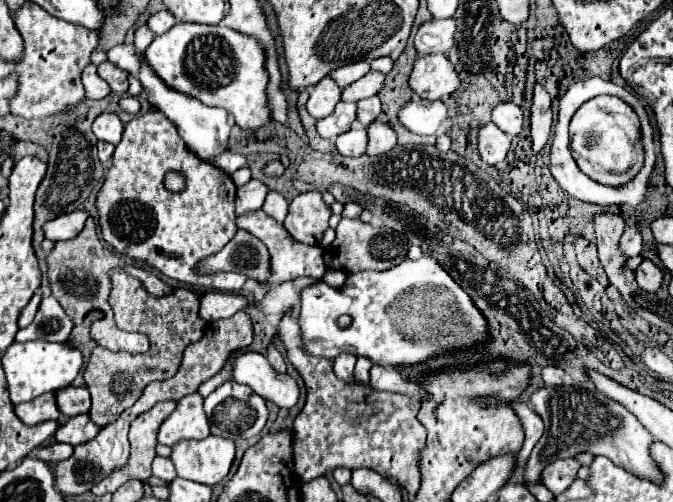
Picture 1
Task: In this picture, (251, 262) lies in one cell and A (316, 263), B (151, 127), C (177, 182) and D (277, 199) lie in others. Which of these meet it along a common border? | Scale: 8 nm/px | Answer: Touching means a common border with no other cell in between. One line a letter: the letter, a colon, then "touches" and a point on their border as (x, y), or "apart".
A: touches (266, 247)
B: touches (221, 270)
C: apart
D: apart

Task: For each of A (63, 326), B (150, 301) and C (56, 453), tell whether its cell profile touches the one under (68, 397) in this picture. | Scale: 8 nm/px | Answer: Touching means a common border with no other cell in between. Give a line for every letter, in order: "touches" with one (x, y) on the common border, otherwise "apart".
A: apart
B: touches (90, 397)
C: apart

